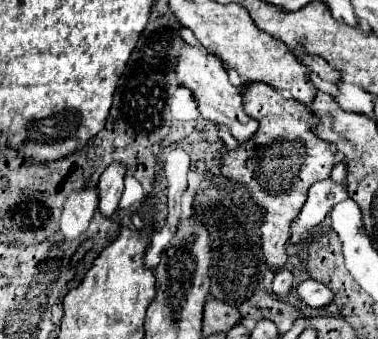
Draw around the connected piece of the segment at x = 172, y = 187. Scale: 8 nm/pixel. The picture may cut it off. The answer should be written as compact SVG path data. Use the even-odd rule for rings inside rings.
M174 147L168 151L166 155L166 163L164 163L164 173L168 179L167 186L167 222L170 225L170 231L176 233L180 219L182 219L182 211L180 211L180 197L186 191L186 173L190 167L190 157L182 147Z

